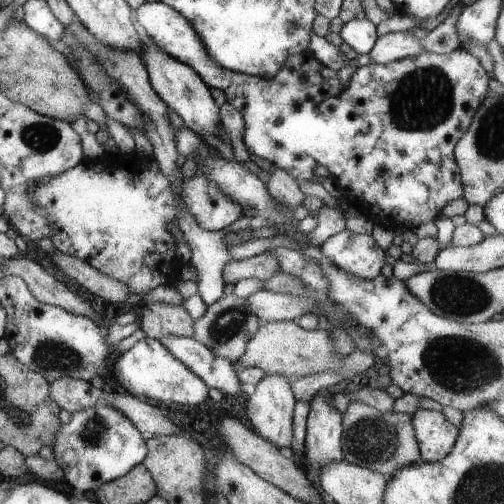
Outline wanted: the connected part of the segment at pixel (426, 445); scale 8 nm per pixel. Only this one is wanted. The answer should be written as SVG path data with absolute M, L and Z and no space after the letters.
M418 409L416 412L416 440L424 448L426 463L440 462L451 454L458 438L459 428L452 425L439 411Z

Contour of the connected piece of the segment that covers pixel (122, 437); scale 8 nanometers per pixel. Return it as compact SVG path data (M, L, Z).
M106 402L74 413L67 424L61 424L51 447L68 484L80 494L96 492L100 485L128 474L149 454L144 432L120 409Z

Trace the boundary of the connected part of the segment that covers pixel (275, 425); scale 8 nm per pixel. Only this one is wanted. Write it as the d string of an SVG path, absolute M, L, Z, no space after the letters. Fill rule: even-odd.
M267 374L257 384L256 388L250 390L245 409L252 428L255 428L264 440L271 442L276 448L287 453L297 450L295 436L293 435L293 416L296 401L294 389L287 377Z

